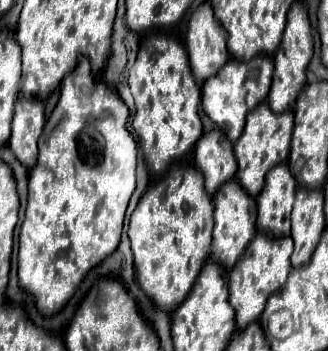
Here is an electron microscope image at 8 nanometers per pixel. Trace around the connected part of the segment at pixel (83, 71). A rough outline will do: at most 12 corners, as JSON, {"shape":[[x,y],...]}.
{"shape":[[82,58],[38,140],[20,286],[56,314],[120,242],[128,106]]}

